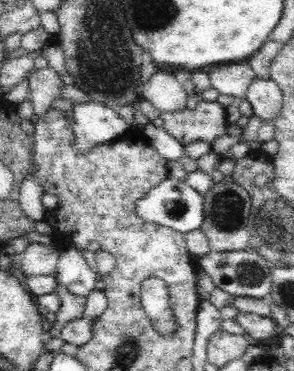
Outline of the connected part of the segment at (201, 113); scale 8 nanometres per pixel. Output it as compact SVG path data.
M201 100L194 110L185 108L181 111L161 112L160 118L163 120L164 129L183 147L197 141L219 147L220 141L227 135L228 113L219 100L212 102Z

